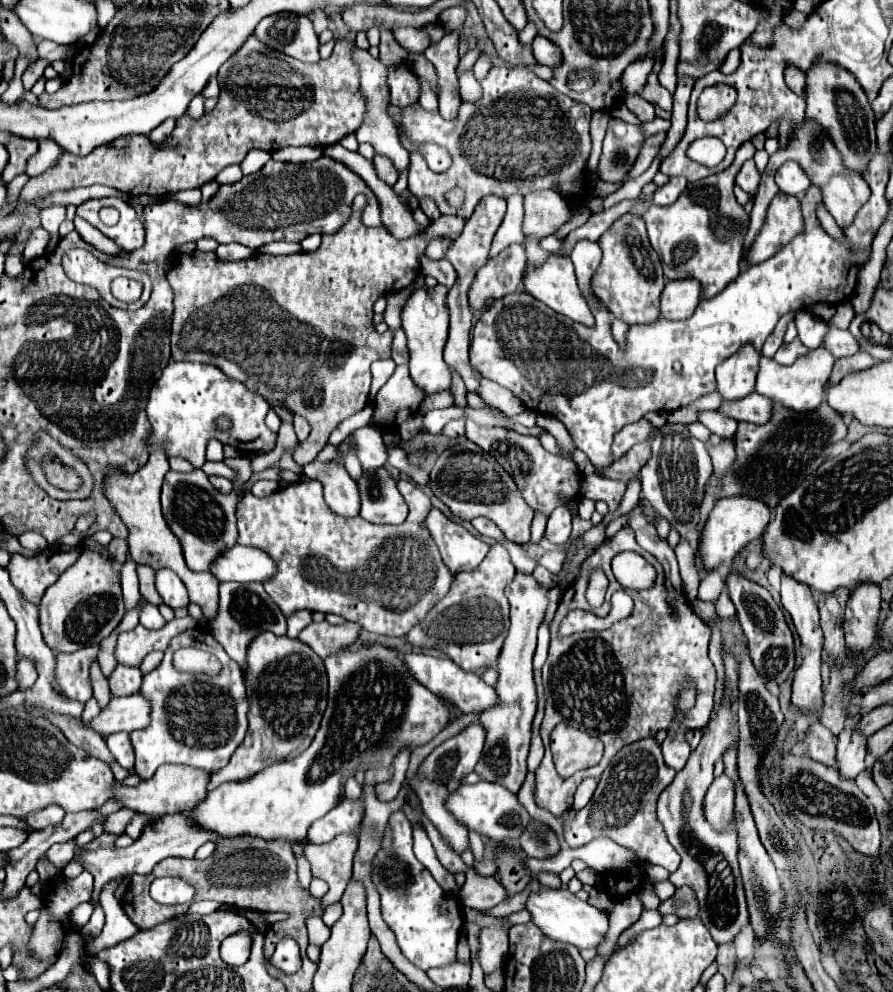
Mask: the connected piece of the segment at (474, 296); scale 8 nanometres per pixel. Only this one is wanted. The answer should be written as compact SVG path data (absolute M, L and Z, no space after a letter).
M513 244L495 258L489 258L489 262L477 272L467 292L471 312L481 312L491 298L503 298L509 292L517 292L521 288L525 262L527 256L521 244Z

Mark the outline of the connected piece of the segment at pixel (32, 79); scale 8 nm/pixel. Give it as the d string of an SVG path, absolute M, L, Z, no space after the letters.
M38 59L35 64L31 64L25 70L25 74L23 74L23 86L25 86L25 90L31 90L33 88L33 84L43 76L43 70L49 65L50 62L48 60Z

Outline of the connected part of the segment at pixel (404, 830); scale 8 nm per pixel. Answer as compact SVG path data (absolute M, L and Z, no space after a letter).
M393 812L389 818L393 846L379 850L373 858L371 880L381 894L381 914L387 926L393 930L401 954L415 964L419 970L429 970L435 966L447 966L457 960L457 942L461 928L465 924L461 902L443 892L435 882L431 872L413 854L411 822L405 814Z

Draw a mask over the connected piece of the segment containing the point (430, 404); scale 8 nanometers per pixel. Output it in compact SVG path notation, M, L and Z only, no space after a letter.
M437 392L437 394L431 394L421 402L418 411L421 414L425 414L428 411L434 409L449 408L453 404L453 398L447 394L447 392Z

